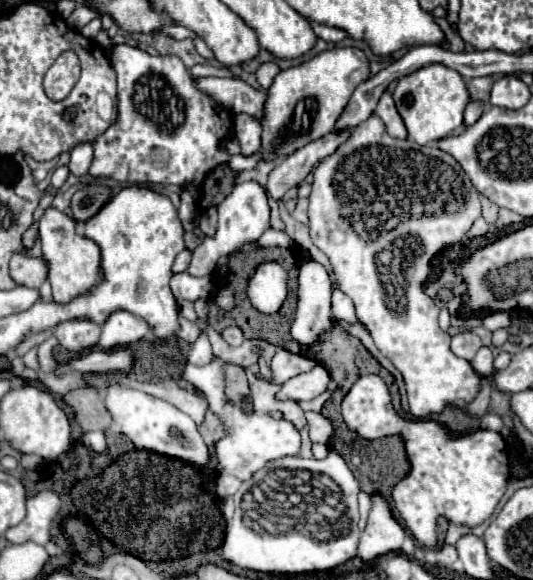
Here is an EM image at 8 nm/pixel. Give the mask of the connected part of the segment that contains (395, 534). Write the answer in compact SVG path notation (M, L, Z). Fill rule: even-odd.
M372 493L372 509L366 529L360 537L358 555L364 561L372 561L374 557L390 551L404 551L412 557L418 557L418 545L414 537L392 517L390 505L386 505L386 501L378 497L378 493Z

